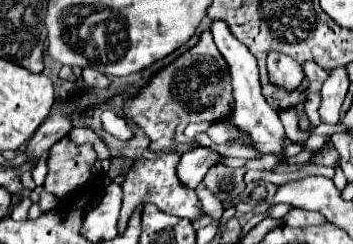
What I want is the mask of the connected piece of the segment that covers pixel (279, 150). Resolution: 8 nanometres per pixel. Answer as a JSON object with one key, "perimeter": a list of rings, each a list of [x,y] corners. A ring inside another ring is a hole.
{"perimeter":[[[213,22],[211,34],[215,38],[215,44],[221,52],[221,56],[225,58],[227,66],[229,66],[229,74],[231,74],[231,88],[233,88],[233,100],[235,100],[235,108],[233,108],[233,124],[241,130],[245,130],[251,136],[253,146],[257,146],[257,150],[261,154],[273,154],[277,156],[277,162],[283,164],[287,162],[285,156],[285,130],[283,124],[279,120],[279,112],[273,110],[267,100],[261,94],[261,86],[259,86],[259,68],[257,68],[257,60],[255,56],[249,52],[249,48],[245,48],[245,44],[241,44],[227,28],[225,22]]]}

